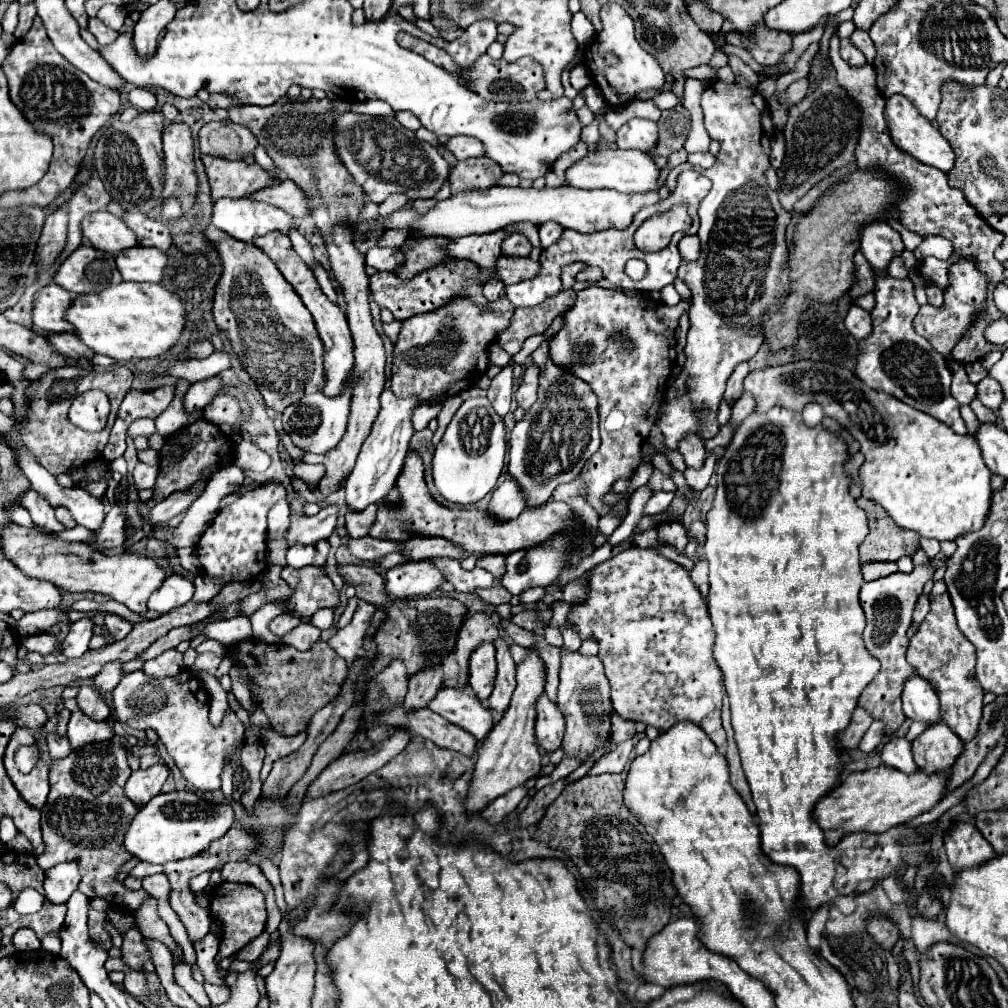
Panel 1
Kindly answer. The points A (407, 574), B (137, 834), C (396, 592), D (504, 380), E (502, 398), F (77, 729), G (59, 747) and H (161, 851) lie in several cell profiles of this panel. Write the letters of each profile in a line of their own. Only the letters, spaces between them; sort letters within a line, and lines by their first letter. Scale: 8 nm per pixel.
A C
B H
D E
F
G

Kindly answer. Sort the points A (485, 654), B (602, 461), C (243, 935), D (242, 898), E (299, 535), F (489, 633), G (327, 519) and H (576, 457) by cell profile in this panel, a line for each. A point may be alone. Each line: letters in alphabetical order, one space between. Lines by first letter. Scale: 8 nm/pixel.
A
B
C D
E G
F
H

